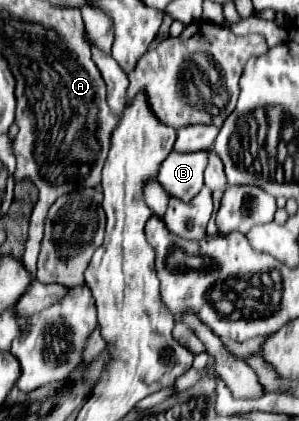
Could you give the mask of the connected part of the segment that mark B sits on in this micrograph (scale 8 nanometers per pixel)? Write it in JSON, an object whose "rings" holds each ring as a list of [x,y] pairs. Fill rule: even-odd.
{"rings":[[[210,149],[178,153],[172,151],[160,165],[158,179],[172,197],[192,199],[204,185],[204,169],[208,165]]]}

